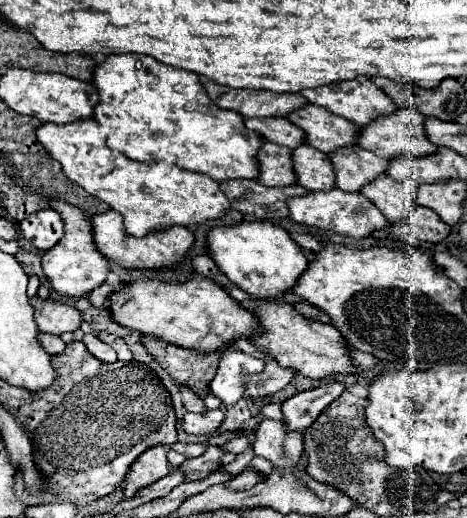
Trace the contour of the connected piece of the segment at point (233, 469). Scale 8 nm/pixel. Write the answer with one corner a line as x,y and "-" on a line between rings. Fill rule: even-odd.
250,444
247,450
236,456
235,461
232,463
225,465
226,472
229,472
232,476
236,476
241,473
245,468
250,466
250,462
254,457
253,446

